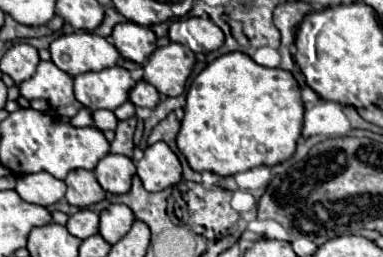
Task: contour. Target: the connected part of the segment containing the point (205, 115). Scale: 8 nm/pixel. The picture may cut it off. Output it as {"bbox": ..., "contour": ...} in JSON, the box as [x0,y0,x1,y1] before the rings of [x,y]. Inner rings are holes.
{"bbox":[177,51,303,175],"contour":[[[233,51],[209,63],[191,83],[187,91],[185,117],[177,135],[177,147],[187,157],[191,169],[211,171],[217,175],[235,175],[259,165],[277,165],[295,153],[303,127],[303,101],[295,77],[285,69],[269,69],[257,65],[249,55]]]}

